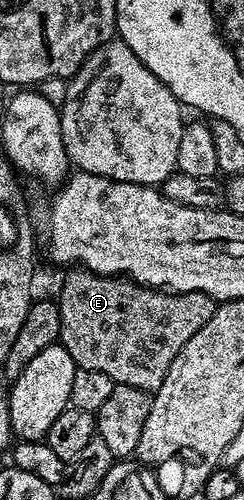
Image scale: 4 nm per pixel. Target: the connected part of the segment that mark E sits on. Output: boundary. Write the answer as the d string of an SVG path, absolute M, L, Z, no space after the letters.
M71 267L63 277L57 304L61 315L58 344L73 355L73 363L81 369L105 371L116 385L128 385L154 391L161 387L173 359L197 335L197 331L215 313L217 305L203 293L173 293L139 285L130 277L103 277L82 267Z

